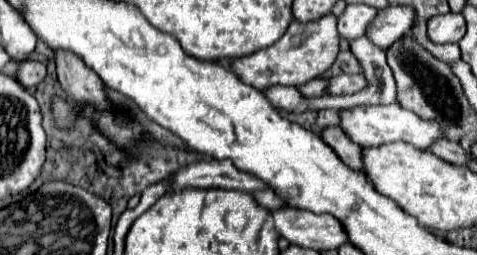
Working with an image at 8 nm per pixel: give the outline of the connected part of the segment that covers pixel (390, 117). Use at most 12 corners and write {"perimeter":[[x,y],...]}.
{"perimeter":[[400,104],[340,110],[356,144],[408,142],[426,150],[442,138],[434,120]]}

